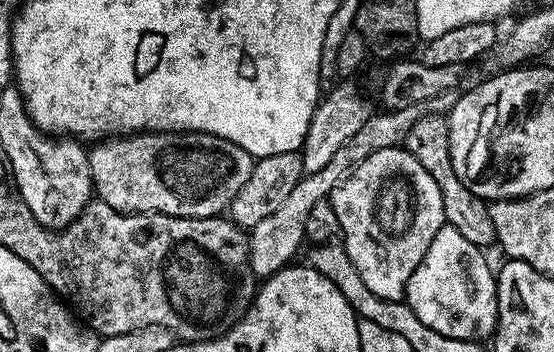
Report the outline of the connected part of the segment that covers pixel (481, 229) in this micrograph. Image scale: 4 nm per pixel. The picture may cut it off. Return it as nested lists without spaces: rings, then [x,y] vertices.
[[[425,113],[413,124],[412,131],[405,136],[402,146],[403,149],[412,153],[414,160],[418,160],[418,164],[422,164],[422,168],[426,168],[426,172],[430,172],[430,176],[434,176],[434,184],[438,184],[438,188],[442,192],[445,223],[451,229],[462,232],[462,236],[466,236],[466,240],[470,244],[481,248],[493,245],[497,239],[494,223],[490,220],[489,203],[474,192],[470,192],[470,188],[466,188],[466,184],[462,184],[462,180],[458,180],[458,172],[454,172],[454,164],[450,160],[447,117],[441,116],[439,113]]]

